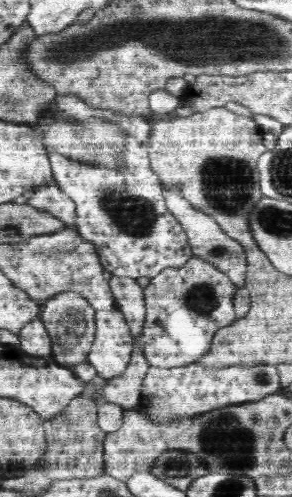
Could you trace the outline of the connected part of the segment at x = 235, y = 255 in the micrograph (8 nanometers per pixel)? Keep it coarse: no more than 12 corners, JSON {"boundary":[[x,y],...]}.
{"boundary":[[164,189],[193,256],[237,287],[246,284],[243,246],[210,215]]}

